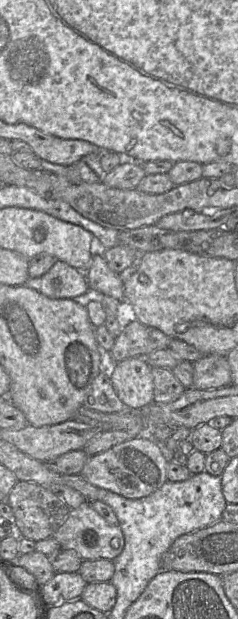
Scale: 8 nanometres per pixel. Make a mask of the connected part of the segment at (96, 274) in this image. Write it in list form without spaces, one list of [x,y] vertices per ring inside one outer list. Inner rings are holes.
[[[101,253],[92,255],[91,265],[85,272],[89,291],[85,295],[73,298],[86,306],[88,298],[93,294],[103,294],[118,302],[124,302],[124,282],[120,275],[112,271]]]

